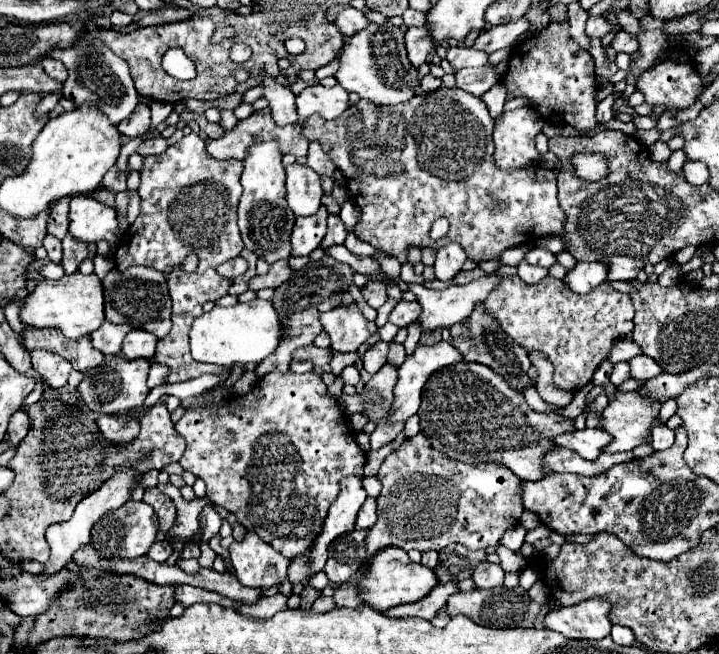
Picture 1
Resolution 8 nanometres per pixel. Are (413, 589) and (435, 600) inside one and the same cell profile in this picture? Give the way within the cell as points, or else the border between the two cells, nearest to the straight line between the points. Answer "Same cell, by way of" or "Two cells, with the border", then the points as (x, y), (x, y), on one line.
Two cells, with the border (384, 612), (391, 609), (391, 607), (396, 607), (397, 605), (420, 601), (421, 599), (423, 599), (423, 597), (426, 597), (438, 584)

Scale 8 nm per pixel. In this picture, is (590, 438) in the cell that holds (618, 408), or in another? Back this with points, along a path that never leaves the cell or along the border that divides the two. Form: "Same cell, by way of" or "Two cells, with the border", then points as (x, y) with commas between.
Two cells, with the border (601, 427), (605, 429), (607, 433), (610, 433), (614, 439), (612, 444), (610, 444), (607, 448), (604, 448), (603, 451)

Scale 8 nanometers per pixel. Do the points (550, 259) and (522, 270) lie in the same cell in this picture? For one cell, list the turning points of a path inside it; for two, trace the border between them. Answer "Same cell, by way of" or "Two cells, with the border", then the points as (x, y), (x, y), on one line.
Two cells, with the border (524, 260), (527, 261), (527, 263), (530, 263), (531, 265), (544, 267), (548, 269)

